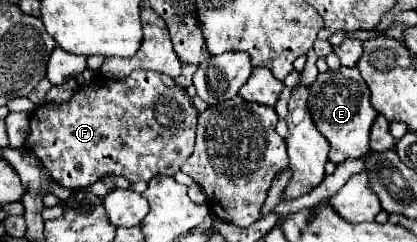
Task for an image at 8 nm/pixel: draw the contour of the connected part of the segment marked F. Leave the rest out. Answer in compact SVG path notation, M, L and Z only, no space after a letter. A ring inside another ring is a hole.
M134 70L124 80L96 78L92 84L82 86L68 102L64 104L42 104L32 112L30 134L26 138L26 148L32 150L52 178L68 190L86 188L100 180L106 174L126 176L130 182L150 180L158 174L174 176L182 162L194 150L198 112L192 106L192 98L184 88L176 86L174 80L160 72Z

